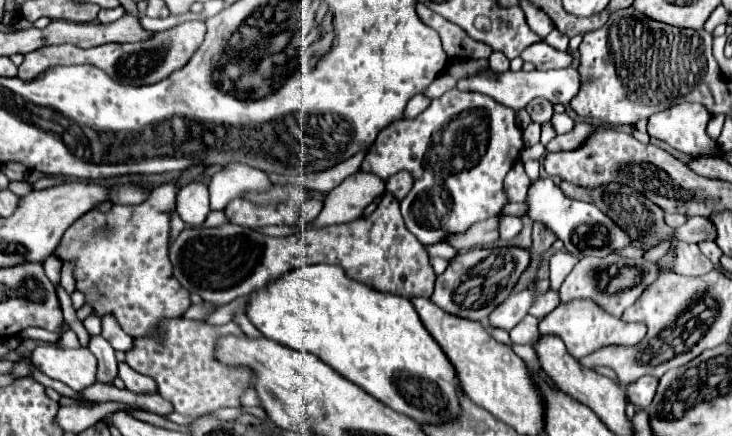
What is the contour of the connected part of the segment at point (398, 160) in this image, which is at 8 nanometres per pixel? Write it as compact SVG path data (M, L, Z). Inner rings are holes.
M454 88L440 98L434 98L422 114L424 116L417 116L413 120L397 120L382 128L362 162L362 170L372 172L382 180L388 180L388 176L400 170L408 170L414 176L414 196L404 196L400 200L406 228L422 244L438 244L444 242L450 234L464 232L474 222L500 214L502 206L508 202L506 194L502 192L502 180L518 160L524 142L522 128L516 124L514 112L502 104L496 104L490 96L484 94L458 92Z

